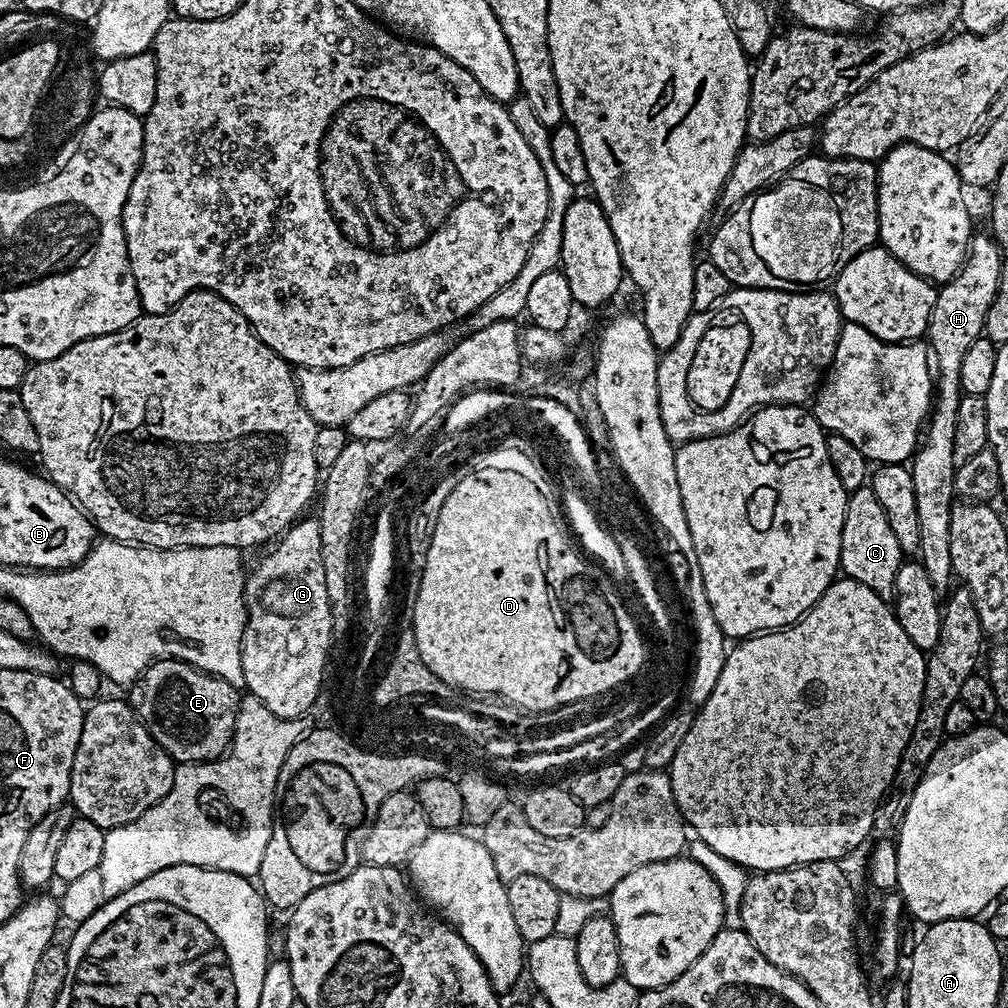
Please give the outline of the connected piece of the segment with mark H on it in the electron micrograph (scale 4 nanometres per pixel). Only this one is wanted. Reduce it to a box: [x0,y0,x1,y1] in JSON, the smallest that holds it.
[910,234,1002,590]

